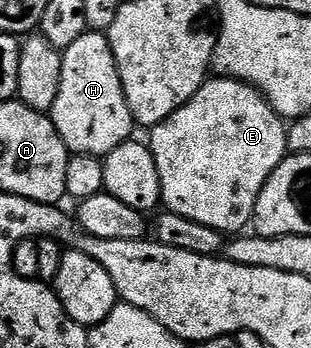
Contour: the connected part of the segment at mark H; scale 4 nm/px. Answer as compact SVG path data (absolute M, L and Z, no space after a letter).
M87 31L79 35L79 39L62 52L61 62L63 75L59 95L51 110L57 134L70 154L82 153L104 159L108 153L115 151L115 147L130 140L135 130L108 36L101 31Z

